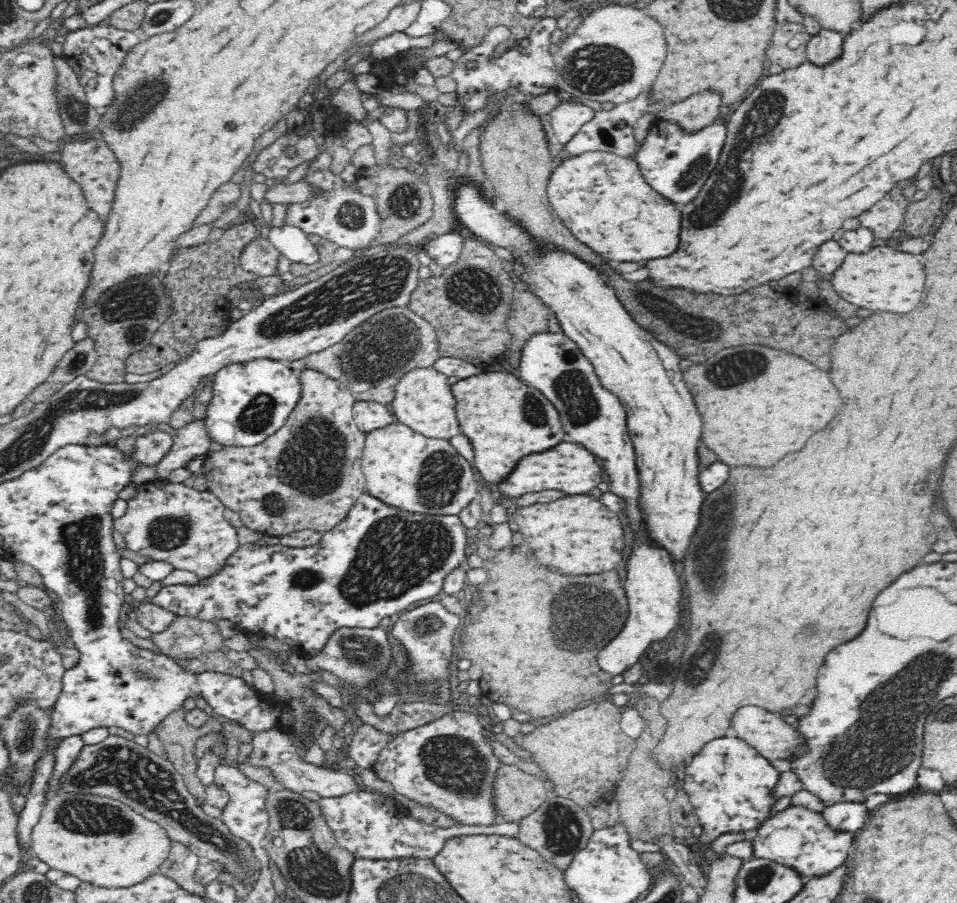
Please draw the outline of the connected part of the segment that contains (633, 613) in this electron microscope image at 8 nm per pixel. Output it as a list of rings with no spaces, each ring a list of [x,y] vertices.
[[[640,542],[633,550],[623,586],[628,598],[628,617],[620,633],[599,651],[597,658],[599,666],[614,675],[627,672],[643,657],[650,640],[664,639],[676,627],[680,612],[680,582],[668,554]]]

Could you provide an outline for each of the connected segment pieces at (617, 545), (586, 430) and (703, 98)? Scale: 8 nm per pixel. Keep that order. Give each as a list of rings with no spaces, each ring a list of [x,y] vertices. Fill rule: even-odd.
[[[566,496],[550,504],[534,504],[513,511],[514,522],[530,544],[536,560],[564,572],[602,574],[614,570],[622,558],[622,524],[600,500],[590,496]]]
[[[542,333],[530,337],[524,346],[519,362],[517,377],[526,384],[542,391],[554,403],[561,415],[564,430],[570,440],[591,450],[600,460],[605,472],[612,480],[612,492],[628,496],[630,518],[638,524],[638,471],[636,471],[636,452],[627,427],[627,410],[622,399],[608,390],[599,379],[593,362],[588,358],[576,341],[565,333]]]
[[[714,92],[688,97],[655,114],[656,120],[676,123],[684,133],[694,134],[715,124],[718,119],[720,98]]]

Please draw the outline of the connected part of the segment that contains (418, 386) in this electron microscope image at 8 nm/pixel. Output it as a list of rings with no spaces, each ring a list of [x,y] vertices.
[[[433,366],[414,368],[398,381],[395,399],[391,402],[393,414],[399,422],[407,424],[412,430],[428,438],[449,439],[460,432],[457,415],[457,400],[453,393],[453,381],[450,377],[438,372]]]

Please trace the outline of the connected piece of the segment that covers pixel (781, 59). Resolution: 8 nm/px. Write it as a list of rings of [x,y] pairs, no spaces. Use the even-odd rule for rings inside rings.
[[[776,11],[776,28],[766,50],[768,63],[774,63],[784,68],[800,66],[807,58],[807,44],[812,34],[800,22],[788,22],[783,12]]]

